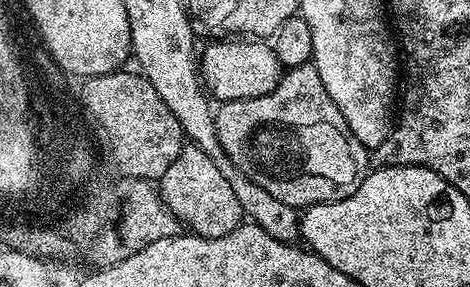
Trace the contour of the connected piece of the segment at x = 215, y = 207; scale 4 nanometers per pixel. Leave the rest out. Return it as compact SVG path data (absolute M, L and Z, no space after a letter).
M193 143L182 148L180 155L176 155L176 163L164 171L160 179L160 196L168 212L176 215L176 219L185 228L187 225L191 234L200 237L223 237L233 233L244 221L240 202L227 179L208 159L208 155Z

